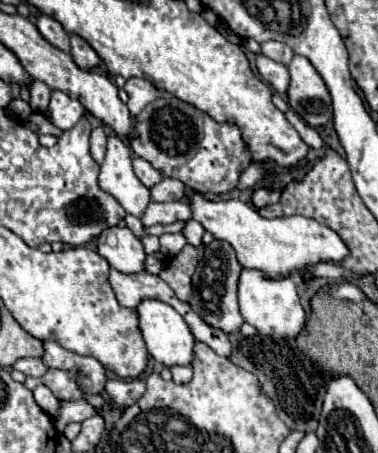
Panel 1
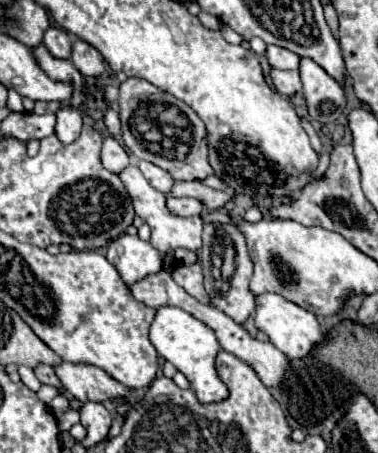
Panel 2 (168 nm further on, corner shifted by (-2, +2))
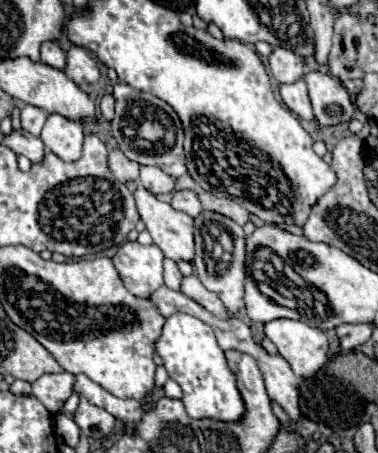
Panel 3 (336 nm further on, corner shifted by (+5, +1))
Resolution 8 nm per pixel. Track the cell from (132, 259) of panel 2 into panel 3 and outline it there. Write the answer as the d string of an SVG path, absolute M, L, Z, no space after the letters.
M126 241L120 245L112 263L124 283L124 287L146 299L156 287L164 285L162 279L162 251L156 245L140 245L138 241Z

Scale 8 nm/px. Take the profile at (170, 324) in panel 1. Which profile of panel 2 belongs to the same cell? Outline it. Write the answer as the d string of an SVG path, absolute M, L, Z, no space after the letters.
M163 306L157 310L157 316L151 324L149 338L151 338L151 344L155 346L155 350L159 352L159 356L163 356L181 374L185 374L185 378L191 382L191 388L195 390L199 402L211 404L211 402L221 402L223 398L227 398L229 390L227 390L225 382L219 378L217 366L215 366L215 358L217 358L221 346L217 342L215 332L207 324L203 324L201 320L197 320L195 316L191 316L189 312L185 312L181 308Z

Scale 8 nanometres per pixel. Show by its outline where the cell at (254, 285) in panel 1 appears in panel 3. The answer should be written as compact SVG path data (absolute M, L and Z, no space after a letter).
M274 319L264 323L264 333L298 377L312 377L328 361L328 339L322 329L294 319Z

